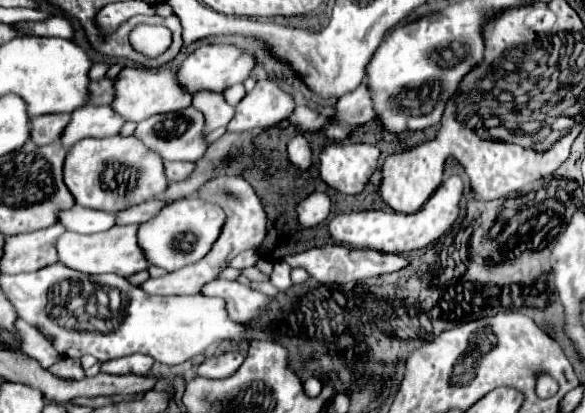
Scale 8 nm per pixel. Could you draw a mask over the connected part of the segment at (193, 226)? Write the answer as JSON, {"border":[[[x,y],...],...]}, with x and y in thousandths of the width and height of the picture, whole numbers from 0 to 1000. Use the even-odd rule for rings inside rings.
{"border":[[[338,479],[301,484],[301,489],[284,494],[263,528],[256,528],[253,538],[236,547],[236,596],[243,600],[243,610],[256,639],[274,644],[287,659],[308,654],[318,639],[332,639],[335,630],[342,630],[362,600],[369,571],[376,567],[379,542],[383,542],[383,513],[376,499],[356,494],[356,489],[338,484]],[[318,562],[325,562],[335,581],[332,581],[325,610],[308,610],[297,596],[297,576],[304,567],[318,567]]]}

